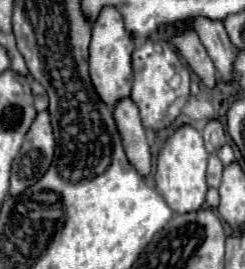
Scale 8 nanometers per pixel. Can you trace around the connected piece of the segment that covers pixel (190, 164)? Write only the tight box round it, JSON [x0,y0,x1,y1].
[155,126,209,214]

